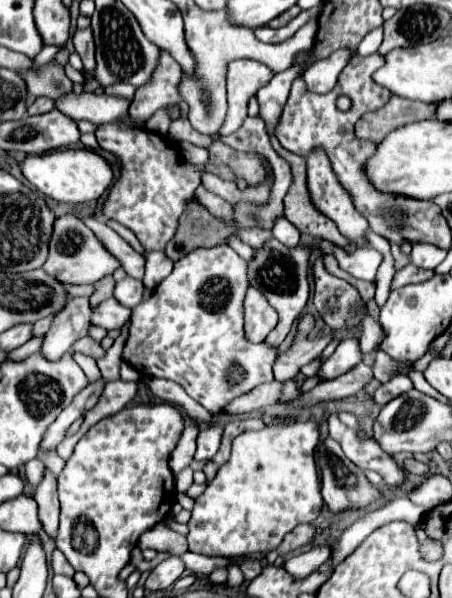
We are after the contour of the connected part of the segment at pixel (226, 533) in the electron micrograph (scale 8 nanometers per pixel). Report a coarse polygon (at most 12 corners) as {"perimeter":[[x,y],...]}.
{"perimeter":[[315,421],[233,439],[189,551],[273,551],[323,509]]}

